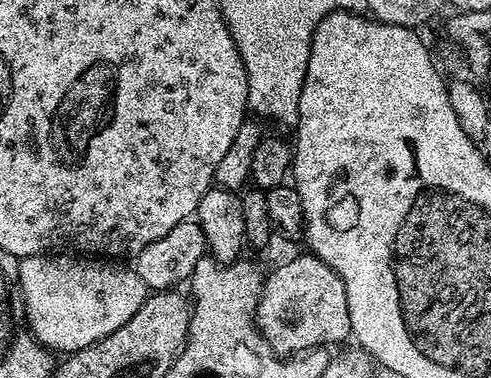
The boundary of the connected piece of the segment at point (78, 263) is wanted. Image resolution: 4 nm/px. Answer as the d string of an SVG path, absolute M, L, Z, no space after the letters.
M70 253L29 255L19 262L18 284L22 287L24 319L28 330L47 351L69 353L99 343L104 337L116 333L116 329L120 329L120 325L124 325L124 321L128 321L128 317L140 309L148 294L144 281L140 281L140 277L129 266L113 267L110 263L113 262L98 257L75 257Z

